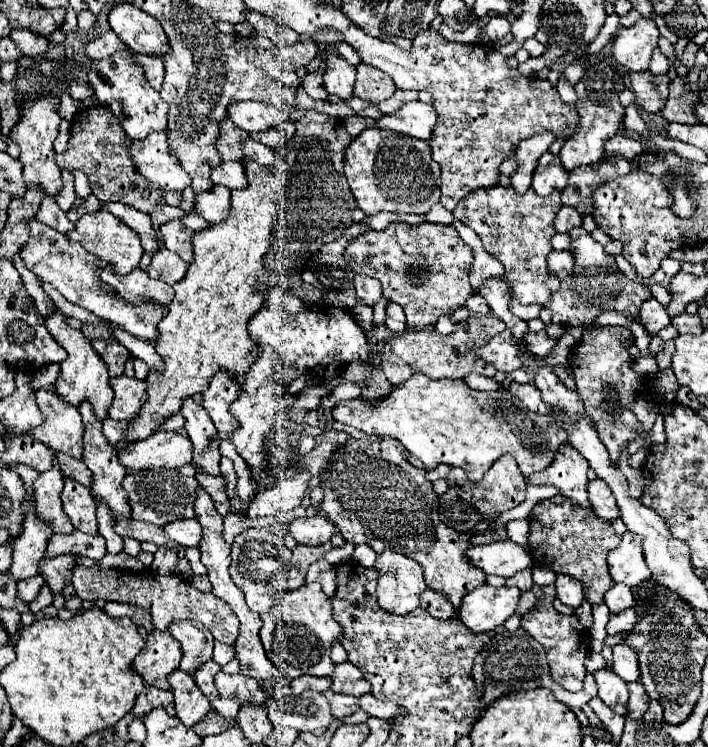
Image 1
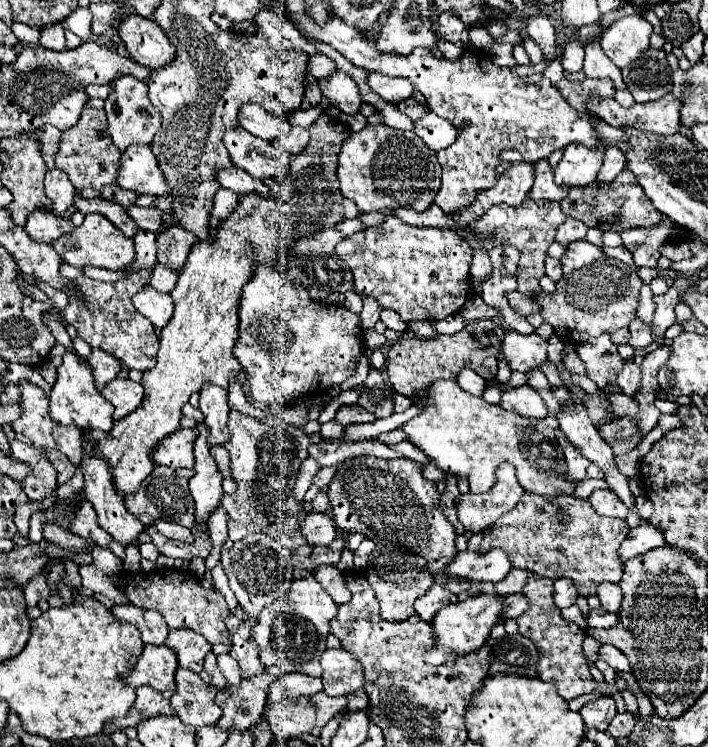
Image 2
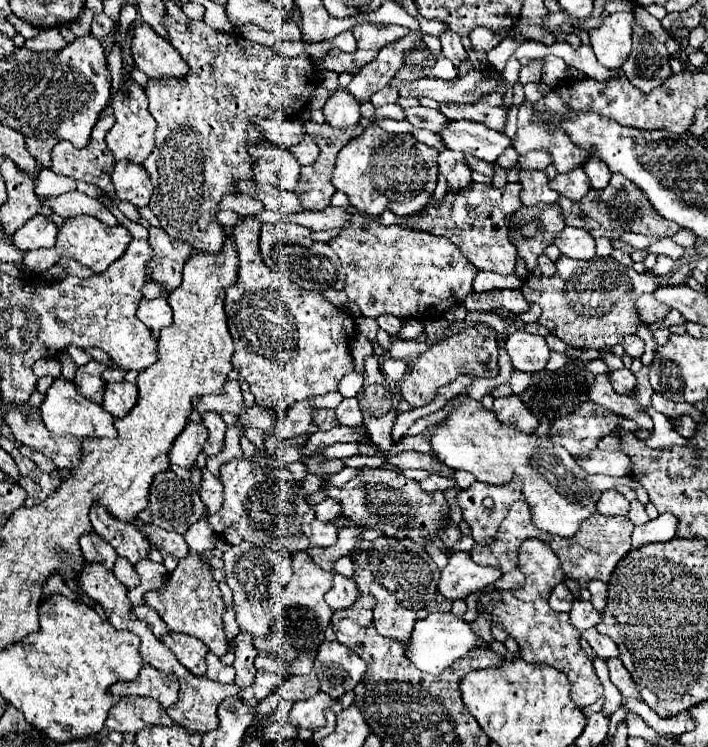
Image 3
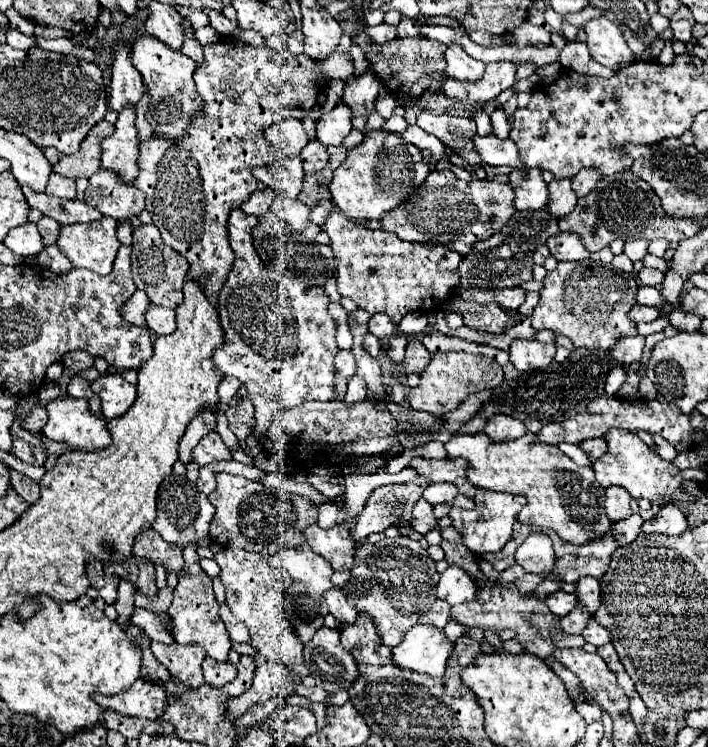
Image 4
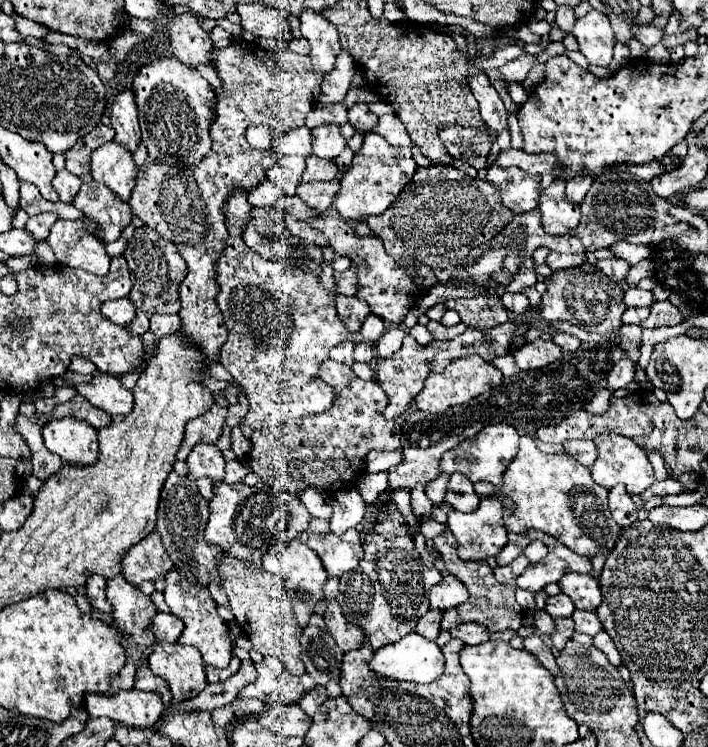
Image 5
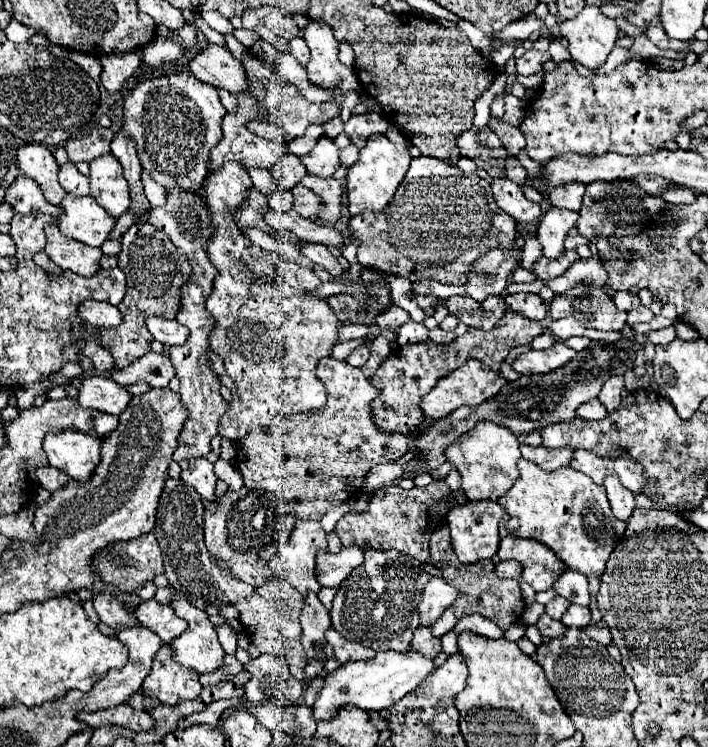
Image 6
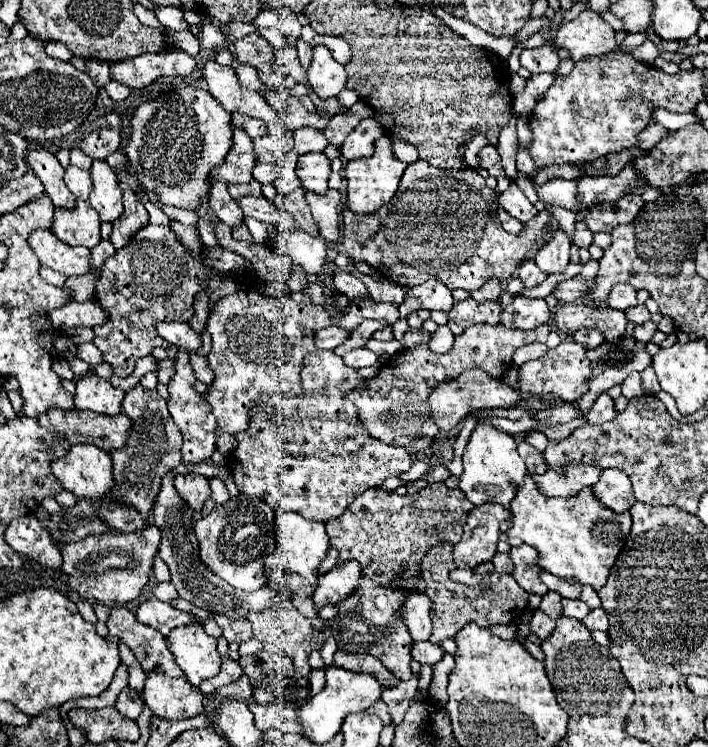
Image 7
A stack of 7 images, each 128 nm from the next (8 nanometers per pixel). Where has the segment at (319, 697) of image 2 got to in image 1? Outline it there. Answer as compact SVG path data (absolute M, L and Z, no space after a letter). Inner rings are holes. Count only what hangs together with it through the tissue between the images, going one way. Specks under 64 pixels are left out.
M326 690L324 696L328 698L330 706L332 706L332 714L334 718L346 718L346 716L352 716L354 712L360 710L360 704L358 704L358 698L356 696L346 696L346 694L336 694L336 692L330 692Z

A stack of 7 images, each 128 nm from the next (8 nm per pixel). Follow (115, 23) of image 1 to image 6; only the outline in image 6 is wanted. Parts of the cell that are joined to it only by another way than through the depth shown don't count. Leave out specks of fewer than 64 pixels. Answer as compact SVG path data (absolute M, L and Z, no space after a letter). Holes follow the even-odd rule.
M174 72L174 74L142 80L124 102L124 130L136 140L140 148L142 168L146 168L164 188L180 186L184 190L196 190L202 184L204 176L208 174L210 148L216 146L222 138L220 124L224 116L226 110L218 98L218 90L212 88L210 84L200 82L190 72Z

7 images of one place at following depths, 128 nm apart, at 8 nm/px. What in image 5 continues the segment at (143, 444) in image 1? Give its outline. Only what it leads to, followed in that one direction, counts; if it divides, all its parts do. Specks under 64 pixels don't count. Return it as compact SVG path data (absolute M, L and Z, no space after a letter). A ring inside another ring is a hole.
M214 404L206 414L202 414L200 418L194 418L186 424L186 436L182 440L182 446L178 450L178 460L186 460L188 454L192 452L192 448L198 442L206 442L206 444L216 444L218 438L222 436L222 426L224 426L224 418L226 418L226 408L220 408L218 404Z

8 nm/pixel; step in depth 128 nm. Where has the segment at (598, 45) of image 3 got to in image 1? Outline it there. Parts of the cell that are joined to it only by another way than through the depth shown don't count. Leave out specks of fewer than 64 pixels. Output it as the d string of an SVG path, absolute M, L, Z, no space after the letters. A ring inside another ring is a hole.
M640 20L630 28L620 28L612 38L612 56L628 70L648 70L652 52L658 46L660 30L652 20Z

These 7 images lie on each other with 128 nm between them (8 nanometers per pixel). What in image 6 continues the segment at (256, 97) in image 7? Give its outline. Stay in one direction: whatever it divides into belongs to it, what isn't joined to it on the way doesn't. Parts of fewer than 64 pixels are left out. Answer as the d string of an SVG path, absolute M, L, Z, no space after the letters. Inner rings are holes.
M206 44L190 62L188 70L202 82L226 88L232 94L248 90L248 80L242 62L234 58L224 46Z

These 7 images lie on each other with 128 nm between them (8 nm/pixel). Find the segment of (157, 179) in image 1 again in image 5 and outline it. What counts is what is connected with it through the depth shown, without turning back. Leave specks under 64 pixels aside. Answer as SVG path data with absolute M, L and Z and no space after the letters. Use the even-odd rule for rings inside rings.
M96 180L84 182L72 204L82 210L88 220L100 224L98 234L104 242L114 242L134 216L132 206L126 200Z

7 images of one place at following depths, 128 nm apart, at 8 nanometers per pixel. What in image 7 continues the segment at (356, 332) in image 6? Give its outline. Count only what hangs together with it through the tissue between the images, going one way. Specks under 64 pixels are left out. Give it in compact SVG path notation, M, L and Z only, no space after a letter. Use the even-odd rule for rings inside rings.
M340 326L322 328L320 332L316 332L316 346L322 350L334 350L336 346L344 344L348 338L350 338L350 332L342 330Z

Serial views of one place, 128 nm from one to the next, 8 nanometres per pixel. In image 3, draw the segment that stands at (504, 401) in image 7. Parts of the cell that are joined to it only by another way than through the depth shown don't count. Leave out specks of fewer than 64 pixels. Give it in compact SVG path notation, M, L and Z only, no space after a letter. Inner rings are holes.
M486 324L468 326L466 330L460 330L458 334L444 338L442 342L434 344L428 352L420 354L404 374L400 382L400 392L410 406L426 406L440 386L450 384L460 374L486 376L486 378L494 378L498 374L498 344L496 344L496 332L490 326Z

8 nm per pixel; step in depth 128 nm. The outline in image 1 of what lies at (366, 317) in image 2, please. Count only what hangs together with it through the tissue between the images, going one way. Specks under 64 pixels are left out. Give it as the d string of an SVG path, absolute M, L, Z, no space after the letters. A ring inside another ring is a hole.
M356 274L356 276L354 276L354 286L356 286L356 296L358 296L360 300L364 300L368 306L374 306L376 300L382 296L380 282L374 280L372 276Z

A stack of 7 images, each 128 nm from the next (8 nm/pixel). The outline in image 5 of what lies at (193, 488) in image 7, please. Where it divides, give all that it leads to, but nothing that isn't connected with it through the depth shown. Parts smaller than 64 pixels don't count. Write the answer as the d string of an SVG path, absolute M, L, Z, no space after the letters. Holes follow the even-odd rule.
M196 444L192 448L186 464L188 464L192 478L208 476L214 480L214 486L224 480L226 460L222 456L222 450L216 444Z

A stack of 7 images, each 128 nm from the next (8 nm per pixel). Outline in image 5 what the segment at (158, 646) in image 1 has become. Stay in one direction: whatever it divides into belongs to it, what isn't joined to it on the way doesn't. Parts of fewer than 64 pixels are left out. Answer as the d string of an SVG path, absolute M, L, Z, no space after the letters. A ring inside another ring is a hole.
M130 688L124 692L114 692L110 696L104 694L86 694L86 712L90 716L106 716L118 724L148 728L160 718L164 704L158 692L146 692L138 688Z

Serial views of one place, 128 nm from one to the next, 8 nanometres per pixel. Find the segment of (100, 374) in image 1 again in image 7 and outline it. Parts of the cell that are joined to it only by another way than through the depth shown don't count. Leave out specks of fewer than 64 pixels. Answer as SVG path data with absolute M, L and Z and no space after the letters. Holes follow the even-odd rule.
M74 444L66 456L52 460L52 472L64 488L92 502L106 498L112 480L110 456L94 444Z

